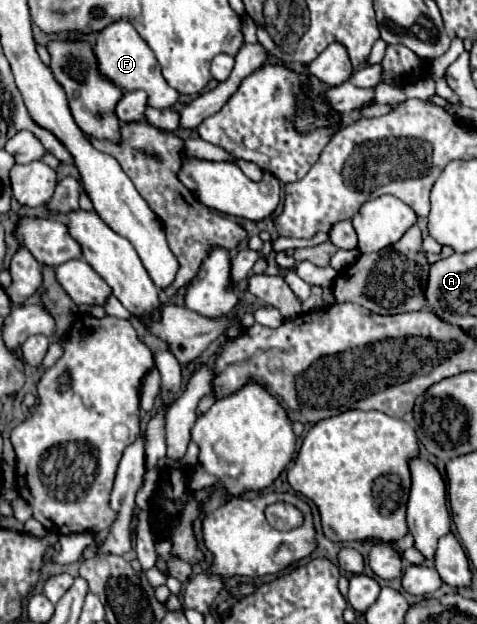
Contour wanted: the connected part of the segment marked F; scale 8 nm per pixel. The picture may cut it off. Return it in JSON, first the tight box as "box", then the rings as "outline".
{"box":[94,22,178,108],"outline":[[[114,22],[106,26],[94,46],[94,54],[98,60],[98,70],[102,76],[106,76],[110,82],[114,82],[122,90],[144,90],[148,94],[148,106],[152,108],[170,108],[178,100],[178,92],[168,86],[160,72],[160,64],[154,56],[154,52],[148,48],[148,44],[138,36],[136,28],[130,22]]]}

